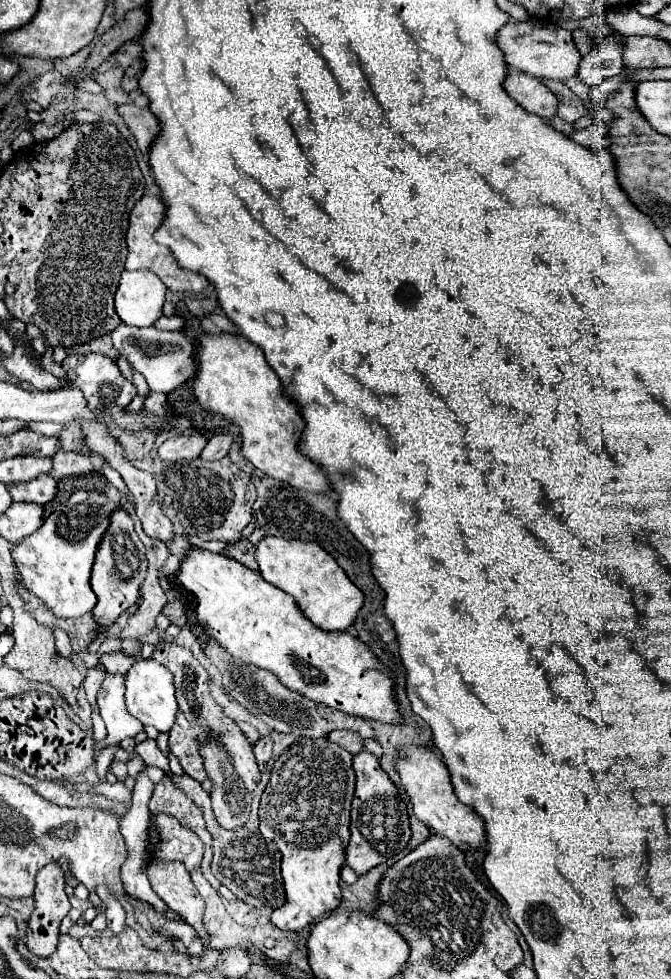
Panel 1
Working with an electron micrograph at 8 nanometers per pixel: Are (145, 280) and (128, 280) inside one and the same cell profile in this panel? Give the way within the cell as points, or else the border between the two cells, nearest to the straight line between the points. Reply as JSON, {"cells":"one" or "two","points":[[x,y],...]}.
{"cells":"one","points":[[136,280]]}

